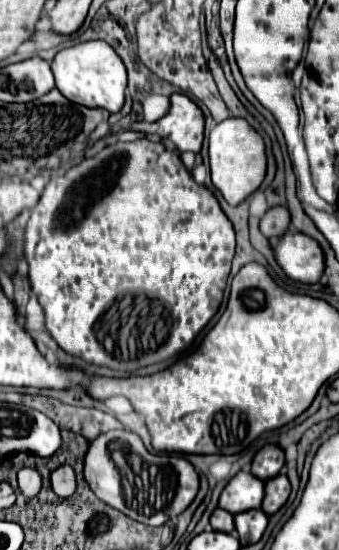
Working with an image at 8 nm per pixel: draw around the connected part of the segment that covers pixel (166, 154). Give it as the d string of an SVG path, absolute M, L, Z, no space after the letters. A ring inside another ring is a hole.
M142 138L136 142L116 142L112 146L106 146L94 158L86 158L78 166L72 166L64 176L52 178L48 182L38 204L32 208L30 220L26 224L24 258L28 262L28 280L30 280L32 292L36 294L44 310L46 330L52 334L56 344L64 352L76 358L82 358L88 364L104 366L116 372L136 372L140 368L164 362L176 356L178 352L182 352L184 348L188 348L192 340L198 336L198 332L218 312L222 294L226 288L226 278L230 274L230 262L234 258L234 228L232 228L232 222L222 212L214 194L194 182L192 174L184 168L178 154L166 150L162 142L150 142ZM112 306L114 306L114 314L106 314Z

